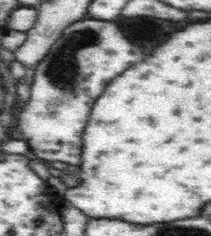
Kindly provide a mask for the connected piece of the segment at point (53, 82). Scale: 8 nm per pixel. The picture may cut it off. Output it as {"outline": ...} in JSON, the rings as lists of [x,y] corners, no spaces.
{"outline":[[[83,19],[72,23],[67,33],[63,34],[52,50],[46,53],[38,66],[34,66],[34,76],[30,84],[30,95],[23,103],[18,114],[18,127],[24,136],[23,140],[33,152],[34,158],[40,158],[47,164],[50,162],[64,162],[68,165],[77,165],[81,161],[81,136],[85,129],[88,114],[100,97],[106,84],[114,80],[122,70],[130,68],[132,64],[140,62],[144,58],[144,52],[140,46],[134,46],[123,32],[118,30],[118,24],[114,22]]]}

